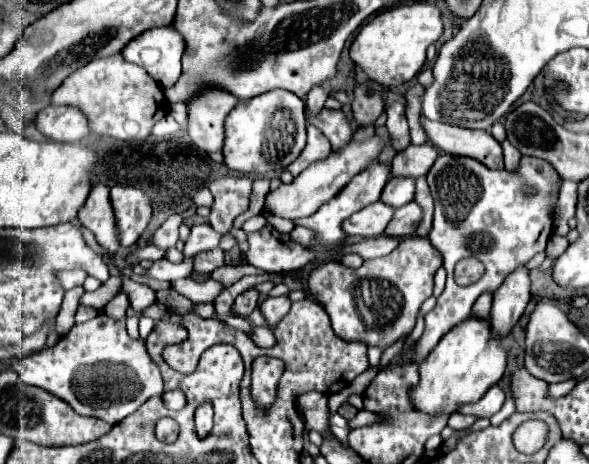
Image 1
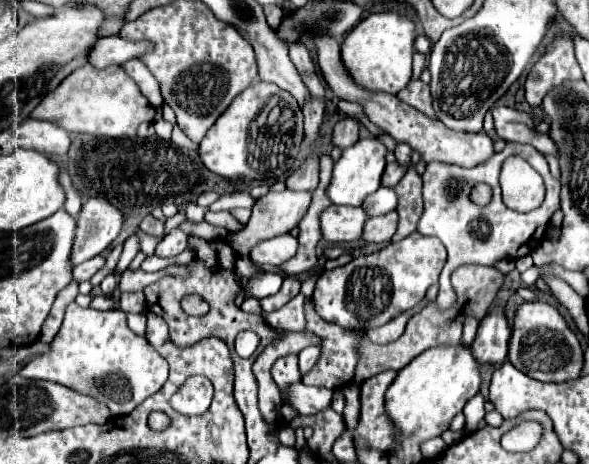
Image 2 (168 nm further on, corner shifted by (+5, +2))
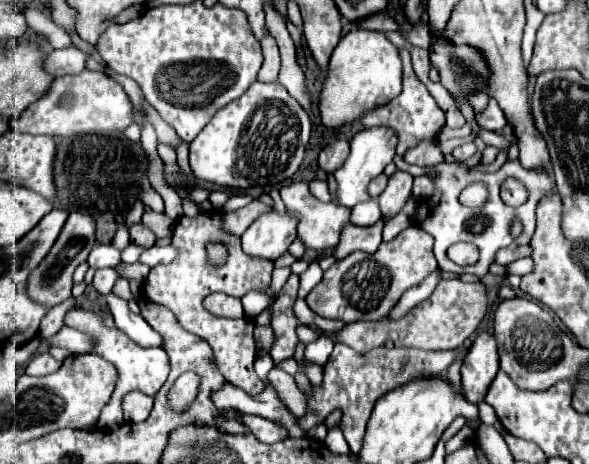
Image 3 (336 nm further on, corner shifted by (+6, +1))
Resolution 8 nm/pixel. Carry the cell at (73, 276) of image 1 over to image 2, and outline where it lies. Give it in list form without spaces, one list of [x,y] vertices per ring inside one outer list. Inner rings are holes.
[[[95,256],[95,258],[91,258],[91,260],[87,260],[87,262],[79,264],[79,266],[75,266],[75,268],[73,268],[73,278],[75,278],[77,282],[85,282],[85,280],[89,280],[97,270],[101,270],[103,266],[105,266],[105,258],[103,258],[103,256]]]

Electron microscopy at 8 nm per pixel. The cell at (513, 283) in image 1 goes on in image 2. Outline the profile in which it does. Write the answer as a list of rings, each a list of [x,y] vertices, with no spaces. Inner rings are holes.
[[[495,306],[479,322],[471,350],[475,350],[475,358],[479,358],[479,364],[485,362],[501,364],[507,358],[509,340],[511,340],[511,326],[507,322],[505,308]]]

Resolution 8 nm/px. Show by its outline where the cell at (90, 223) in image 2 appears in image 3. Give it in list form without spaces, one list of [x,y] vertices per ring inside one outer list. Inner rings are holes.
[[[70,213],[54,247],[50,249],[50,253],[40,261],[40,265],[36,269],[30,271],[28,281],[26,281],[26,293],[30,295],[30,299],[34,299],[36,303],[42,303],[46,307],[56,307],[60,303],[64,303],[66,299],[72,297],[72,275],[74,269],[86,261],[88,253],[94,247],[94,219],[90,215],[82,215],[82,213]]]

